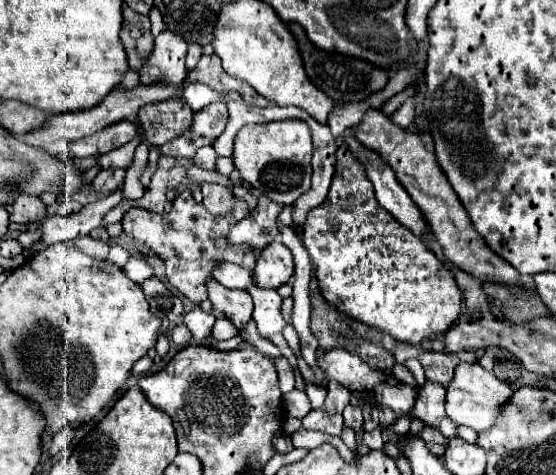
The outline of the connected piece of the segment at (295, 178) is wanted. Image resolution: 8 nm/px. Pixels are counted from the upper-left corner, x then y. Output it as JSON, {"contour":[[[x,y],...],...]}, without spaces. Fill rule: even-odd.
{"contour":[[[301,119],[271,121],[261,125],[245,125],[235,137],[233,161],[239,177],[247,181],[257,195],[267,195],[273,201],[291,205],[311,187],[311,129]]]}

